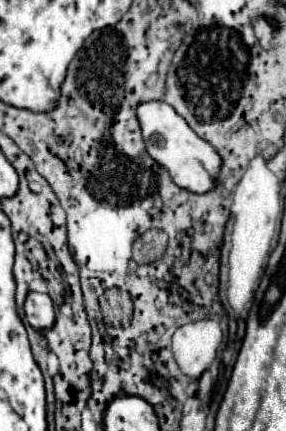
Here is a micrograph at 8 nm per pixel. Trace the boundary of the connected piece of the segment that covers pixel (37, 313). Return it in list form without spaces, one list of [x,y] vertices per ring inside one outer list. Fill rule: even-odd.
[[[29,293],[25,299],[25,317],[29,321],[29,325],[37,331],[41,329],[49,329],[55,323],[55,305],[51,301],[49,295],[45,293]]]

